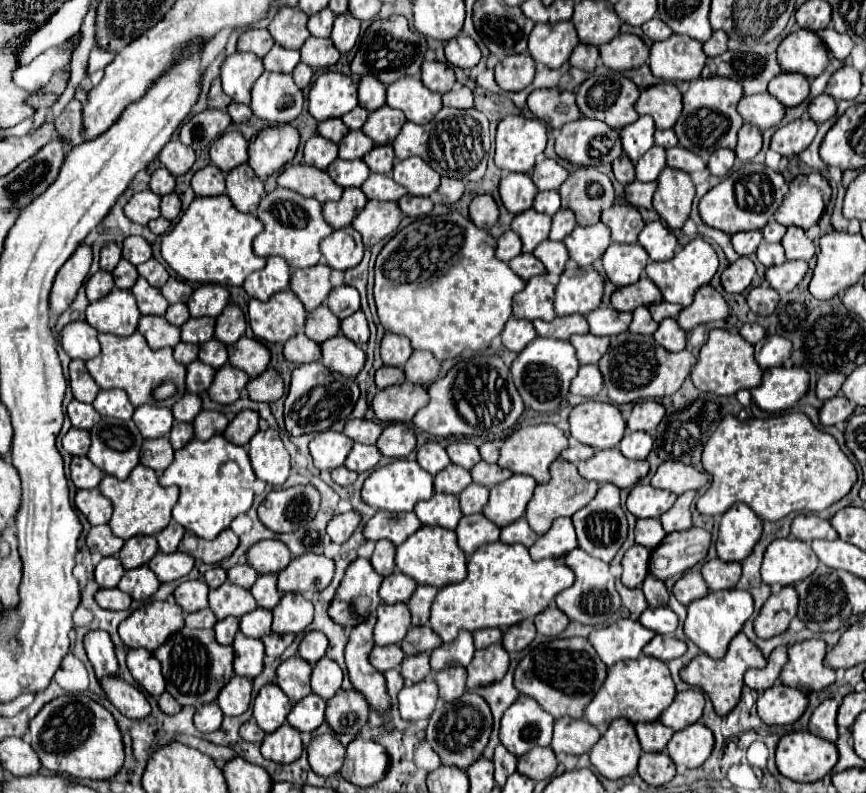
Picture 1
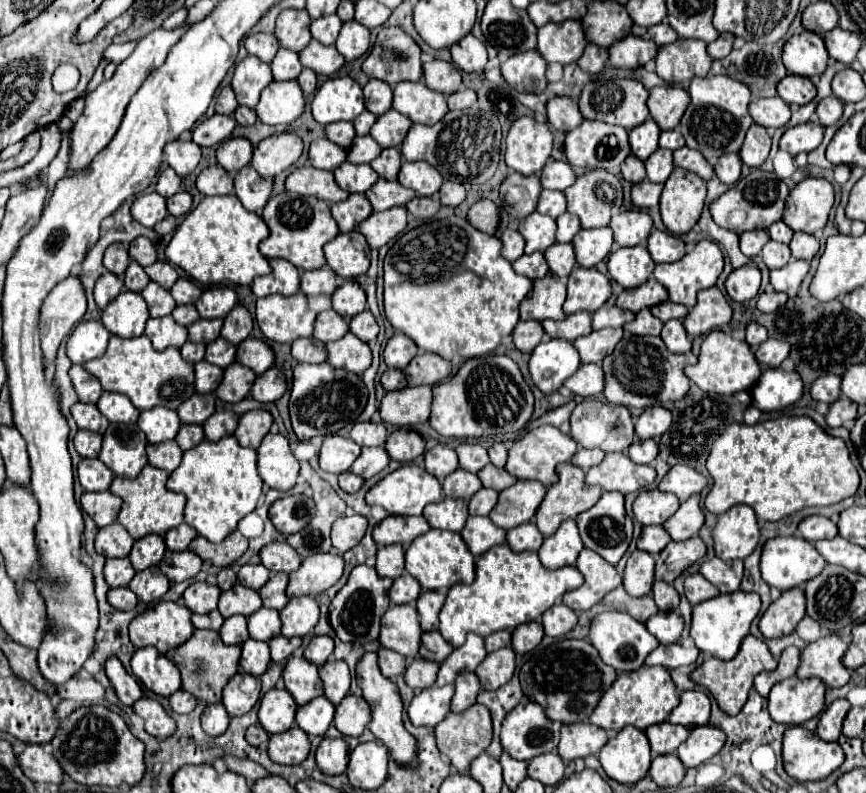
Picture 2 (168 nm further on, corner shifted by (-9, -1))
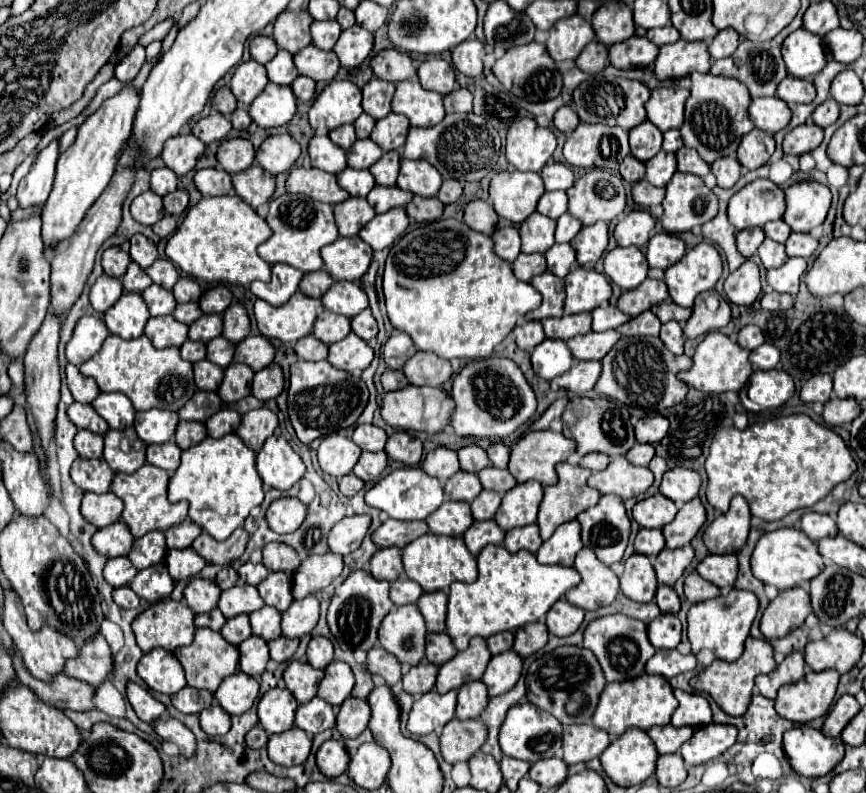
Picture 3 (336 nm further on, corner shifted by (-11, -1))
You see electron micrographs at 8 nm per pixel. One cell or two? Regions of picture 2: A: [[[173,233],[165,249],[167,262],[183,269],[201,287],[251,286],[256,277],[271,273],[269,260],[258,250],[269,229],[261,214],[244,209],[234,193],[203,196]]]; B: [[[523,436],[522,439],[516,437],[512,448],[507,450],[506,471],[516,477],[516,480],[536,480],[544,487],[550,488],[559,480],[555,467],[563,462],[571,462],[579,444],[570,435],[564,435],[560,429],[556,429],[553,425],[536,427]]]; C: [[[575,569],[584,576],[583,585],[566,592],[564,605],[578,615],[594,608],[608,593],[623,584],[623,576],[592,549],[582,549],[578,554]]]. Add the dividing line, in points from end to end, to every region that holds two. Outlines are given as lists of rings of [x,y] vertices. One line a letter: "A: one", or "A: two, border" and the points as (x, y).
A: one
B: one
C: one

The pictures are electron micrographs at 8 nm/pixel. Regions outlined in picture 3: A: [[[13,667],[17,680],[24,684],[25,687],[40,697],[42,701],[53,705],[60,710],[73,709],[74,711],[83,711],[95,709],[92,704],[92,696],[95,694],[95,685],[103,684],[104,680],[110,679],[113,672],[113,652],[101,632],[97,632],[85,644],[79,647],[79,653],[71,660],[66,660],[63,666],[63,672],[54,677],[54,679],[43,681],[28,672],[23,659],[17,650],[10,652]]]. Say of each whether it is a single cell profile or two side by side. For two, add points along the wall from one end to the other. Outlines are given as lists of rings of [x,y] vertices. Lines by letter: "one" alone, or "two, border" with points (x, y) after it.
A: two, border (62, 673), (84, 680), (93, 686)

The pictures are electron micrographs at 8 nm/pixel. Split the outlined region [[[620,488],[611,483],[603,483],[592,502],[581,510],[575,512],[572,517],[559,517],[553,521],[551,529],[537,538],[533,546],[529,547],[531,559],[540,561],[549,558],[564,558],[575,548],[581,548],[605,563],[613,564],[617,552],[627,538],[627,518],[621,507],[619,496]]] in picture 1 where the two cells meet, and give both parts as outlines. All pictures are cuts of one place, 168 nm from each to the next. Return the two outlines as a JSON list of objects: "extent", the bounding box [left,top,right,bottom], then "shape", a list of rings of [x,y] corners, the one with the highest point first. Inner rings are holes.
[{"extent":[572,484,628,564],"shape":[[[601,484],[592,502],[572,516],[578,548],[587,552],[589,556],[610,564],[613,564],[613,558],[615,558],[628,536],[628,522],[624,509],[621,507],[619,491],[620,488],[614,484]]]},{"extent":[529,517,578,561],"shape":[[[559,517],[553,521],[551,529],[537,538],[529,547],[531,559],[540,561],[549,558],[564,558],[578,547],[572,517]]]}]

